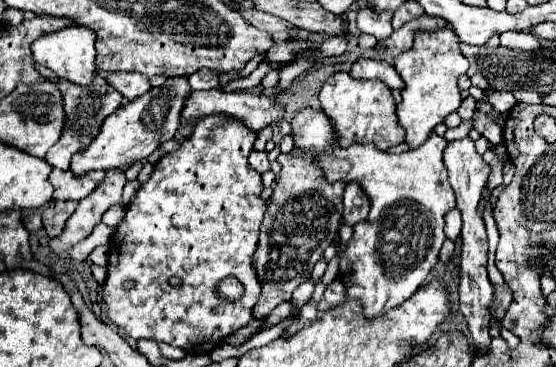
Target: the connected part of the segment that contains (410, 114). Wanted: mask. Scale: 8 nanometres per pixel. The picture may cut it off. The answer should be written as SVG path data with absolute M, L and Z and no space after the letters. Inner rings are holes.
M445 26L433 32L415 32L413 46L407 52L399 54L393 62L395 70L405 82L405 90L401 92L403 102L397 106L397 118L407 132L405 142L411 148L421 146L433 128L441 124L449 112L461 106L457 80L467 72L469 62L459 50L459 36L451 30L451 26Z

